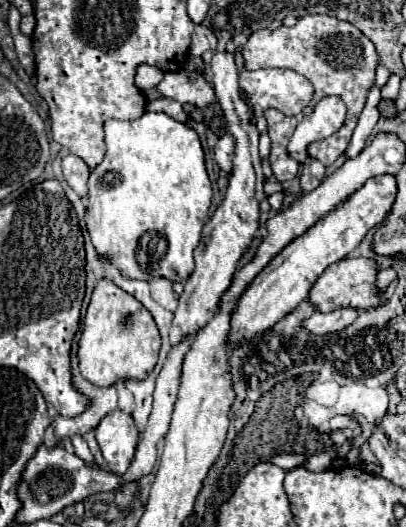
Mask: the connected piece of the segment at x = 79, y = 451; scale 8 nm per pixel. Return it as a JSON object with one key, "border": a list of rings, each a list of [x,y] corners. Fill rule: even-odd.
{"border":[[[79,434],[71,436],[71,444],[73,444],[73,448],[75,448],[75,454],[81,456],[85,462],[91,462],[91,460],[93,460],[93,456],[91,456],[91,452],[89,452],[89,446],[87,446],[87,442],[83,440],[83,436],[79,436]]]}

